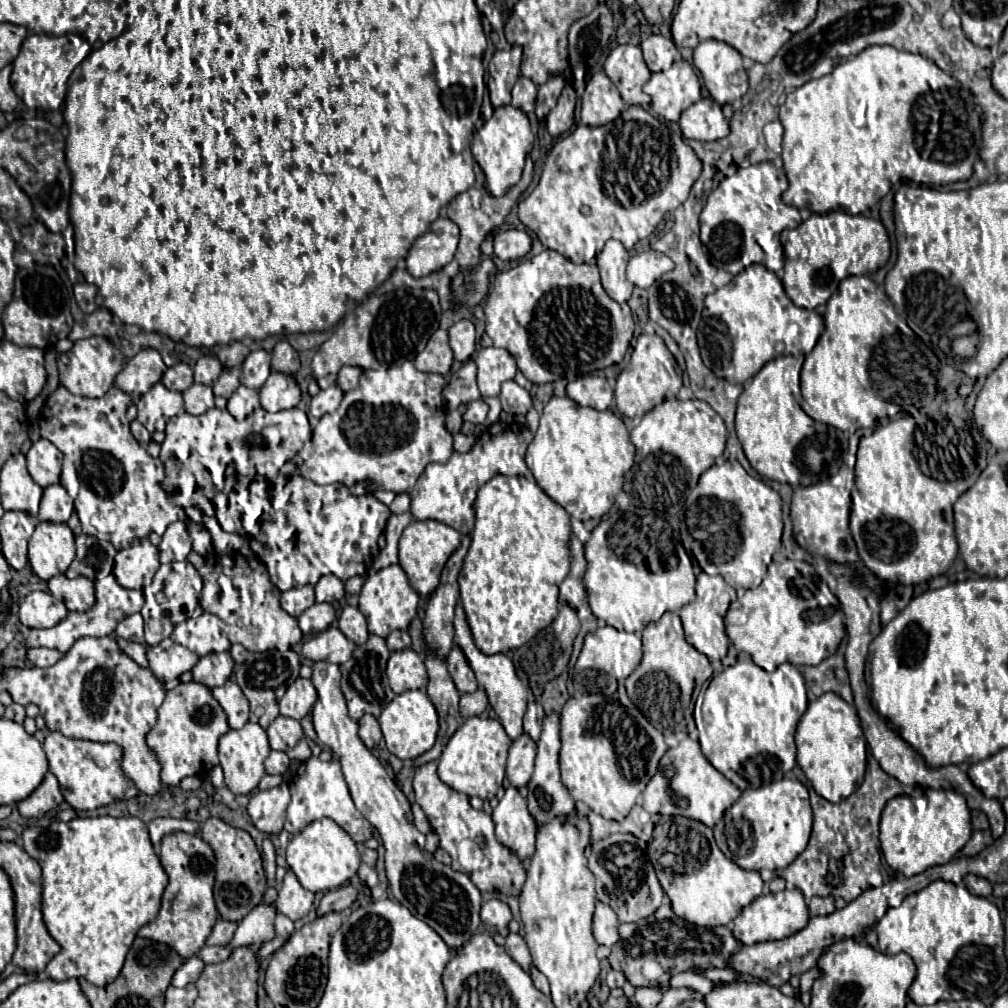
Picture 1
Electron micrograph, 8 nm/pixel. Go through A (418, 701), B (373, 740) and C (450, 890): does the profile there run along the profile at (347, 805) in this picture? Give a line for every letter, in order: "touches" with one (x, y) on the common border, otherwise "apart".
A: apart
B: apart
C: touches (350, 793)

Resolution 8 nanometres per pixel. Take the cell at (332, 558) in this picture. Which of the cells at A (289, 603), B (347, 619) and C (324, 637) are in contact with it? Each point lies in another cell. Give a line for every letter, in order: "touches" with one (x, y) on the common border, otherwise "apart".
A: touches (297, 586)
B: apart
C: apart

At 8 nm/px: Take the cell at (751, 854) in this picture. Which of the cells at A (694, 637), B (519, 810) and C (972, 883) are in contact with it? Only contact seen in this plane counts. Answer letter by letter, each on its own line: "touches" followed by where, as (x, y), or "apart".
A: apart
B: apart
C: apart

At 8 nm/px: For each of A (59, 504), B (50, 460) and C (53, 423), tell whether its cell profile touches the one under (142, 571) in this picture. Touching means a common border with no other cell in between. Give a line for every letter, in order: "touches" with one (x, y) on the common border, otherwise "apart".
A: apart
B: apart
C: touches (132, 543)

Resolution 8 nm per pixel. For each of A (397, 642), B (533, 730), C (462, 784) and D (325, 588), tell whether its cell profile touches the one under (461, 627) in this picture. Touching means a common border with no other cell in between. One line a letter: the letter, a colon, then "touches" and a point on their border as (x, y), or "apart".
A: apart
B: touches (524, 715)
C: touches (505, 730)
D: apart

